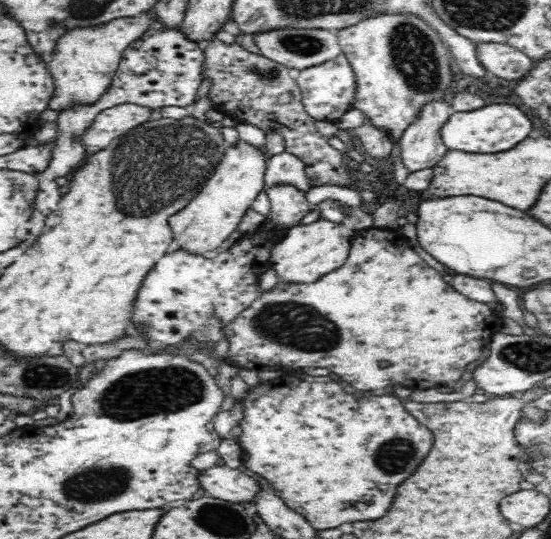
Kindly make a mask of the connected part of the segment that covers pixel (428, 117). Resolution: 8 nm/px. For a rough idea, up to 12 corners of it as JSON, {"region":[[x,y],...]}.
{"region":[[447,98],[427,101],[400,138],[409,172],[435,166]]}

